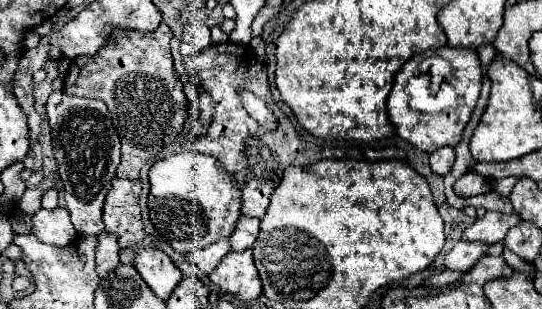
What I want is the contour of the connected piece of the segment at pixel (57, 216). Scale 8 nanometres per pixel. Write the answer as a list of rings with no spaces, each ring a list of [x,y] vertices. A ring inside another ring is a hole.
[[[64,208],[54,210],[38,210],[32,216],[32,234],[44,242],[54,246],[68,246],[76,240],[76,230],[70,222],[70,214]]]

